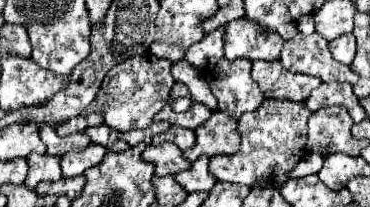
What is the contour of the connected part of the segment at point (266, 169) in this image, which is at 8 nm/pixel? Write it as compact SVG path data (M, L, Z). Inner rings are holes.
M266 98L258 110L244 114L238 120L240 130L240 150L230 156L212 156L210 158L210 172L218 182L234 182L234 184L246 184L246 186L282 186L288 178L294 166L302 160L306 154L306 124L312 116L312 110L304 102L288 102L288 100L274 100Z

